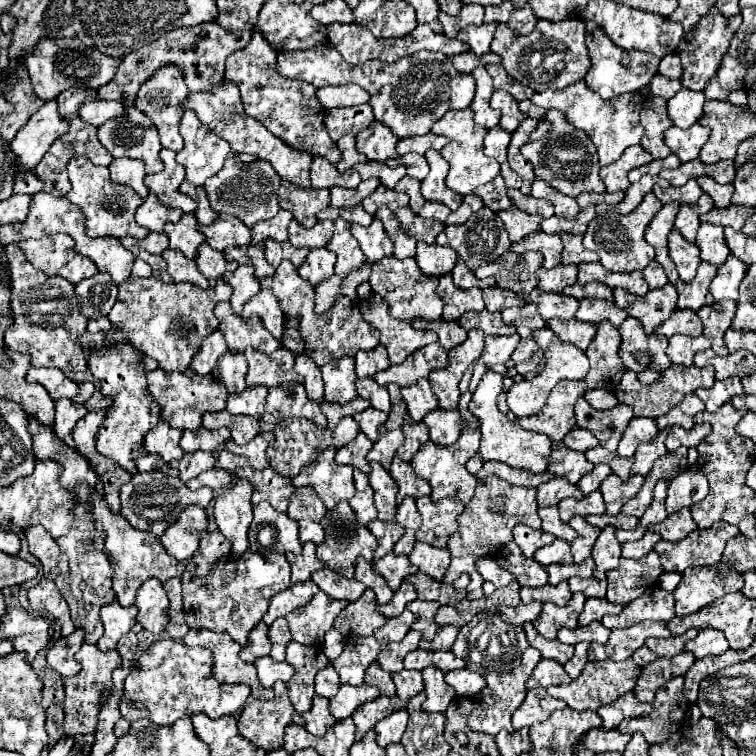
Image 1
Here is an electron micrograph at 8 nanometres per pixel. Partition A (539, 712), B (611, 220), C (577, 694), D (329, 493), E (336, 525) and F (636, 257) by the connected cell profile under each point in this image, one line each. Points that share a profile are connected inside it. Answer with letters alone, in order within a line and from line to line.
A
B F
C
D
E

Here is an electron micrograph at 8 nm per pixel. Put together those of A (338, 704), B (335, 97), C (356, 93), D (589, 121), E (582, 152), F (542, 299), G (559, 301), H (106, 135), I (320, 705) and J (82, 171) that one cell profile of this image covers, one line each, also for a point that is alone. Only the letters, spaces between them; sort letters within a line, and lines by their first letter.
A
B C
D
E
F G
H
I
J

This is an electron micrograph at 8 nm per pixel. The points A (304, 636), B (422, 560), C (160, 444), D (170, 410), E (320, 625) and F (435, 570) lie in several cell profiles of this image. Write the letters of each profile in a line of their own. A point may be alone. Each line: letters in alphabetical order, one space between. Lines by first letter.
A E
B F
C
D

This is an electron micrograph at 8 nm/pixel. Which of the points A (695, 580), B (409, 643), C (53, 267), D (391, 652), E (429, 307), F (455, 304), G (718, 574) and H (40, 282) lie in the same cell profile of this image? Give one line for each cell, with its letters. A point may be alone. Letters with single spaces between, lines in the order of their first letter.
A G
B D
C
E
F
H

